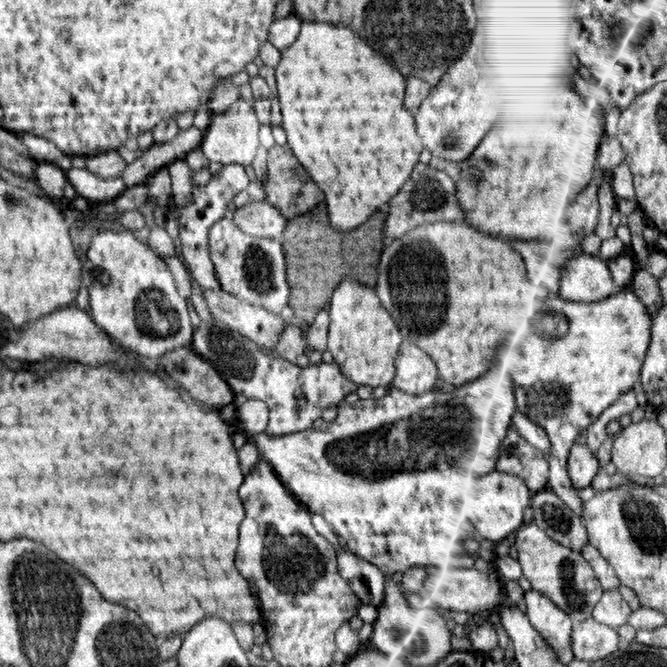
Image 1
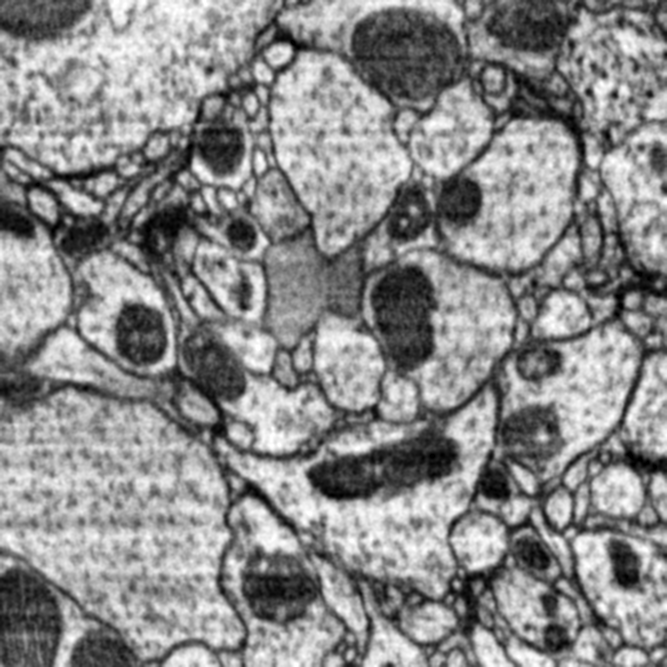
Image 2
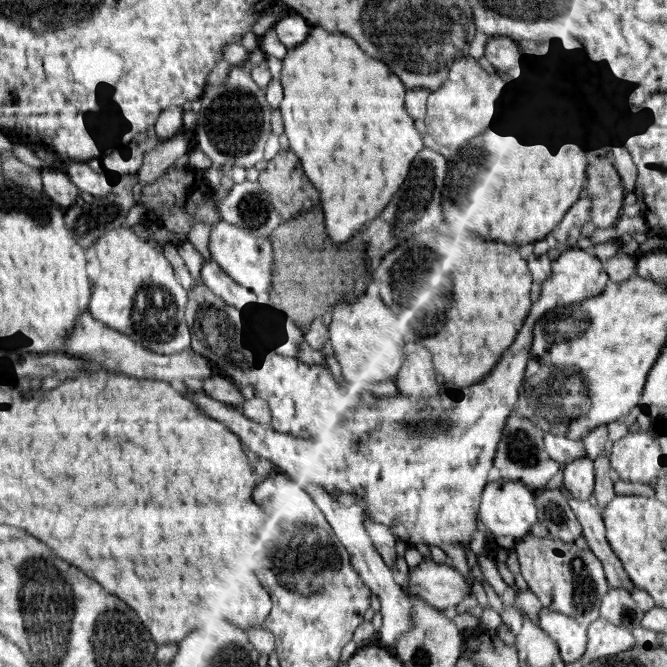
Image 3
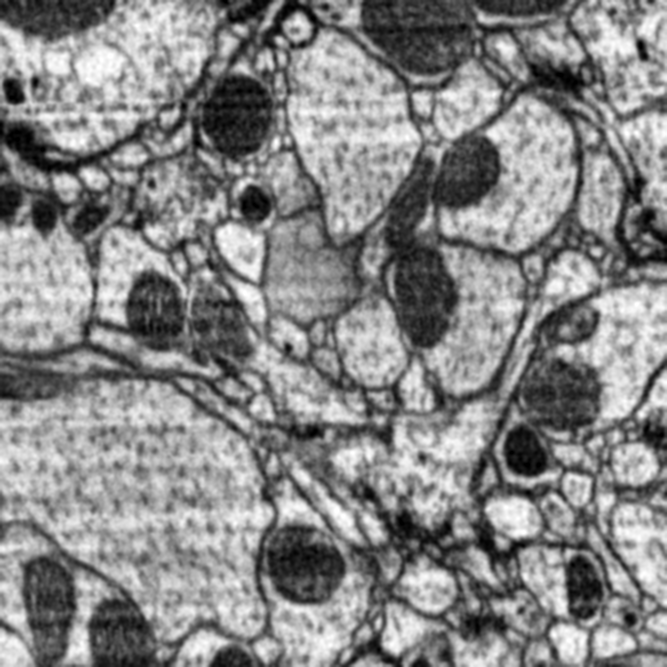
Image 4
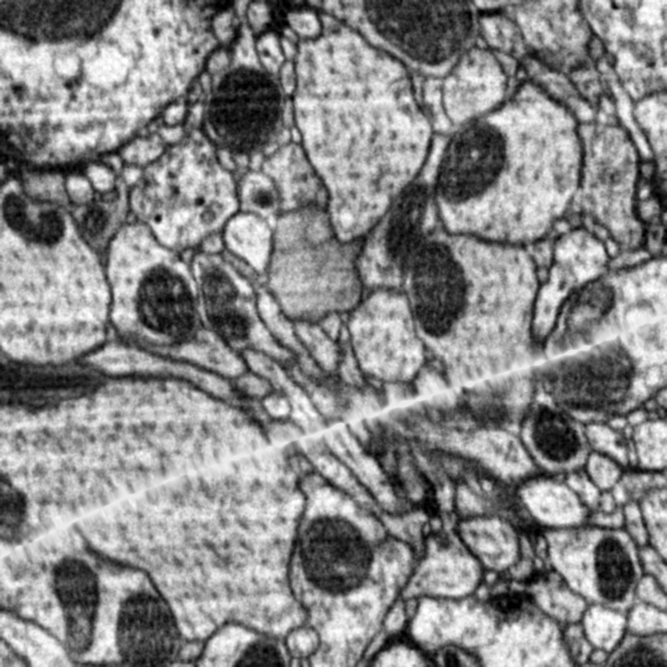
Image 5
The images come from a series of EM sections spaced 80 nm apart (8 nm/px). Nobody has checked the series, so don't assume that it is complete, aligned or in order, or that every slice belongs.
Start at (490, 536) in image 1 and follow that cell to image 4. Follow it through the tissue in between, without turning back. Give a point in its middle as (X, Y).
(508, 512)

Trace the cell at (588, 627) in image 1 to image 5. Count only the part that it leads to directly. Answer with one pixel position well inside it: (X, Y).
(643, 619)

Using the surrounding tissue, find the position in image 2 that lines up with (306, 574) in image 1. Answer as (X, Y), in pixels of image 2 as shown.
(288, 595)

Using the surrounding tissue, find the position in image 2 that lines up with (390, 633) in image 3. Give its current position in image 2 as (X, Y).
(366, 666)

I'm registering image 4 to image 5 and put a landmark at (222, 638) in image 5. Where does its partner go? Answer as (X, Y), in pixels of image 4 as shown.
(192, 645)

